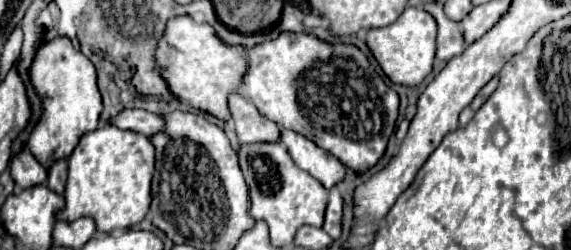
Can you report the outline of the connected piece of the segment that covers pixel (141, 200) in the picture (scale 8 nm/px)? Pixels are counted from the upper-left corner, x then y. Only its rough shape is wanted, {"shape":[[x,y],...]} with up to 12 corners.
{"shape":[[96,129],[68,163],[58,219],[138,225],[152,203],[148,137]]}

